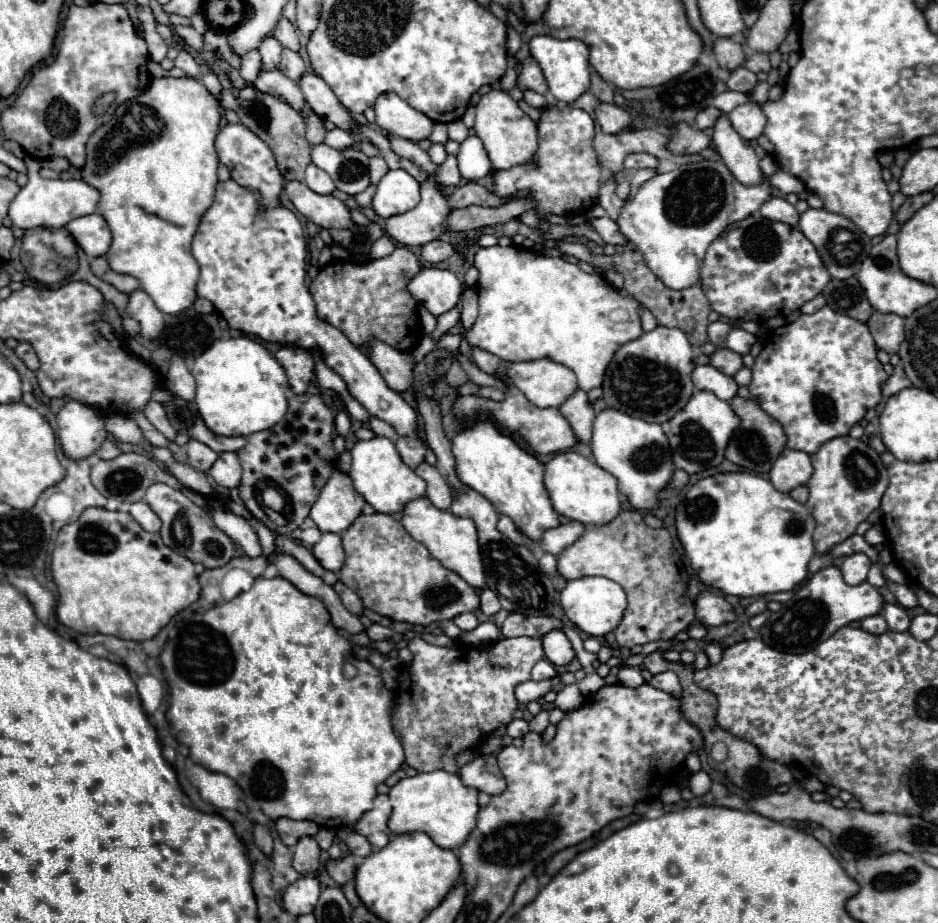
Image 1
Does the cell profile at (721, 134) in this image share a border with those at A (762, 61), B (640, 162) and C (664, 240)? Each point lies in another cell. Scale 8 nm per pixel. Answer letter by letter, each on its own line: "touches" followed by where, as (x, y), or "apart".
A: apart
B: apart
C: touches (735, 176)

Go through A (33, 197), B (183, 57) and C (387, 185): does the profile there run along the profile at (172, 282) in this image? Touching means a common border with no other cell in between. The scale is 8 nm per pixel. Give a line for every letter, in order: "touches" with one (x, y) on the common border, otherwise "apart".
A: touches (92, 187)
B: touches (193, 76)
C: apart

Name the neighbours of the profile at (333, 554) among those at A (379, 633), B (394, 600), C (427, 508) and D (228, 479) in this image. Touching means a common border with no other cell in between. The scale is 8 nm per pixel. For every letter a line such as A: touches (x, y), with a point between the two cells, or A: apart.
A: apart
B: touches (344, 553)
C: apart
D: apart

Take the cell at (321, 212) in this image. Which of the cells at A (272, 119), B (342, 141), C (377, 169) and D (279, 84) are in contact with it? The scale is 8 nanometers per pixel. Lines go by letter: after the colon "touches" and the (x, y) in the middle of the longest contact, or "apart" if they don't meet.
A: touches (295, 180)
B: apart
C: apart
D: apart

